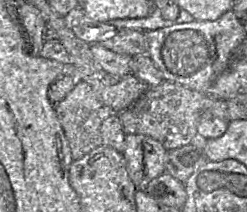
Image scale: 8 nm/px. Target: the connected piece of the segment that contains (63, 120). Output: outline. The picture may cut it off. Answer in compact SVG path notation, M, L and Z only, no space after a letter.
M78 79L74 88L66 97L54 105L57 117L68 140L73 160L77 160L103 145L100 126L109 116L118 115L96 96L86 79Z

